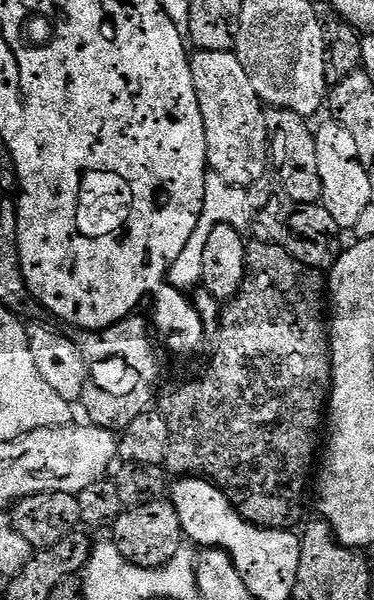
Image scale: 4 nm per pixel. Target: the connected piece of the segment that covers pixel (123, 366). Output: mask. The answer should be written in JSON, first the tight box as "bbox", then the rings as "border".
{"bbox":[80,312,160,432],"border":[[[133,312],[104,330],[88,330],[88,338],[100,338],[100,342],[104,342],[104,332],[112,334],[112,330],[128,330],[128,342],[120,346],[120,354],[104,354],[104,358],[92,358],[88,350],[83,352],[83,359],[88,366],[88,378],[80,406],[84,408],[87,416],[85,419],[91,425],[119,432],[151,407],[157,393],[160,370],[148,338],[150,324],[147,317],[145,320],[140,312]]]}

